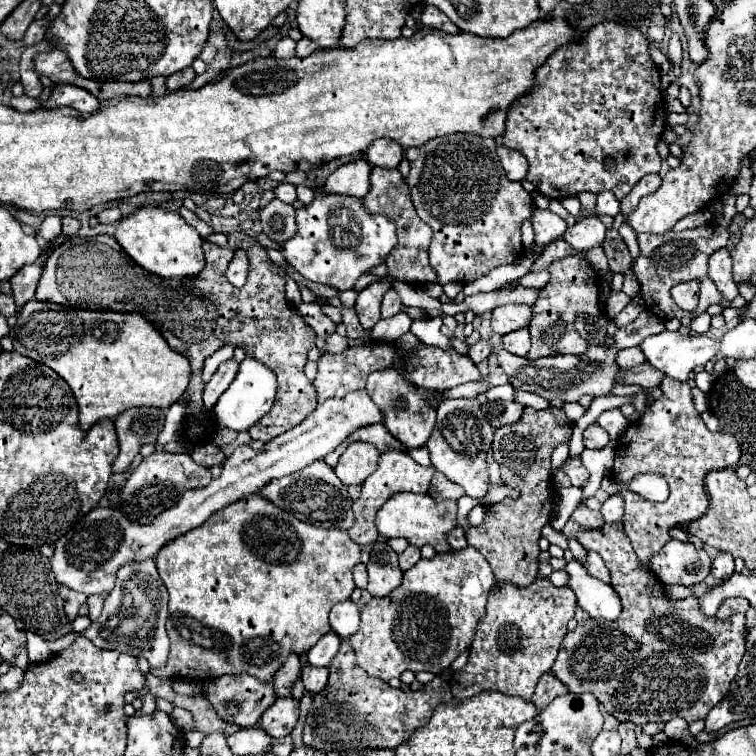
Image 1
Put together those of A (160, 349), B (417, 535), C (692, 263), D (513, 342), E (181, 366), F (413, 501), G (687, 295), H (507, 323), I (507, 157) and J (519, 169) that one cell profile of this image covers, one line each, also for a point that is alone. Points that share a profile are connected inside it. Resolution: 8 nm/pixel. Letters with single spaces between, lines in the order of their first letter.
A E
B F
C
D
G
H
I J

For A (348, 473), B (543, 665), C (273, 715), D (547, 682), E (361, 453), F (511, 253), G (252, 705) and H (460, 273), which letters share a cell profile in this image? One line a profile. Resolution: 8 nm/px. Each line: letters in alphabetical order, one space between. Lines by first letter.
A E
B
C
D
F H
G

